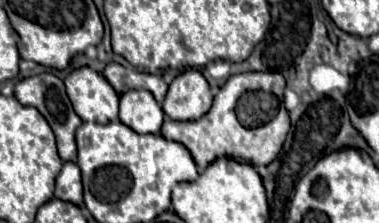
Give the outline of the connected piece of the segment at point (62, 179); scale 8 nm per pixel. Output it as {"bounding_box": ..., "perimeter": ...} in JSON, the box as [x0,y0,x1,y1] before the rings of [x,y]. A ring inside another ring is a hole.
{"bounding_box":[56,162,84,206],"perimeter":[[[64,162],[58,178],[56,178],[56,198],[70,200],[78,206],[84,206],[82,202],[82,182],[80,182],[80,168],[74,162]]]}

